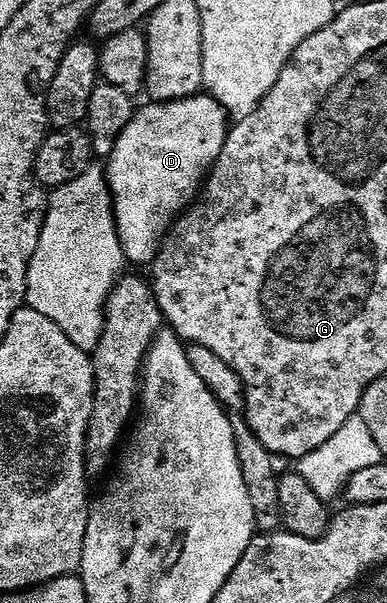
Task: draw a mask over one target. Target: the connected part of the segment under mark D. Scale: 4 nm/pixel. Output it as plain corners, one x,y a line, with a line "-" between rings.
196,95
194,97
186,97
185,99
177,99
176,101
156,101
147,103
144,109
143,106
136,108
135,114
131,117
129,127
125,127
125,131
121,131
111,156
106,158
105,161
107,185
111,189
111,203
115,207
115,226
119,232
119,242
123,248
123,256
130,264
132,261
135,265
150,266
154,262
160,247
163,246
163,241
168,233
171,232
171,226
179,220
181,214
188,208
189,203
194,202
197,194
204,188
207,174
210,173
211,168
215,165
215,160
221,155
221,151
225,147
225,139
228,132
229,114
227,110
221,107
221,103
217,103
210,95

